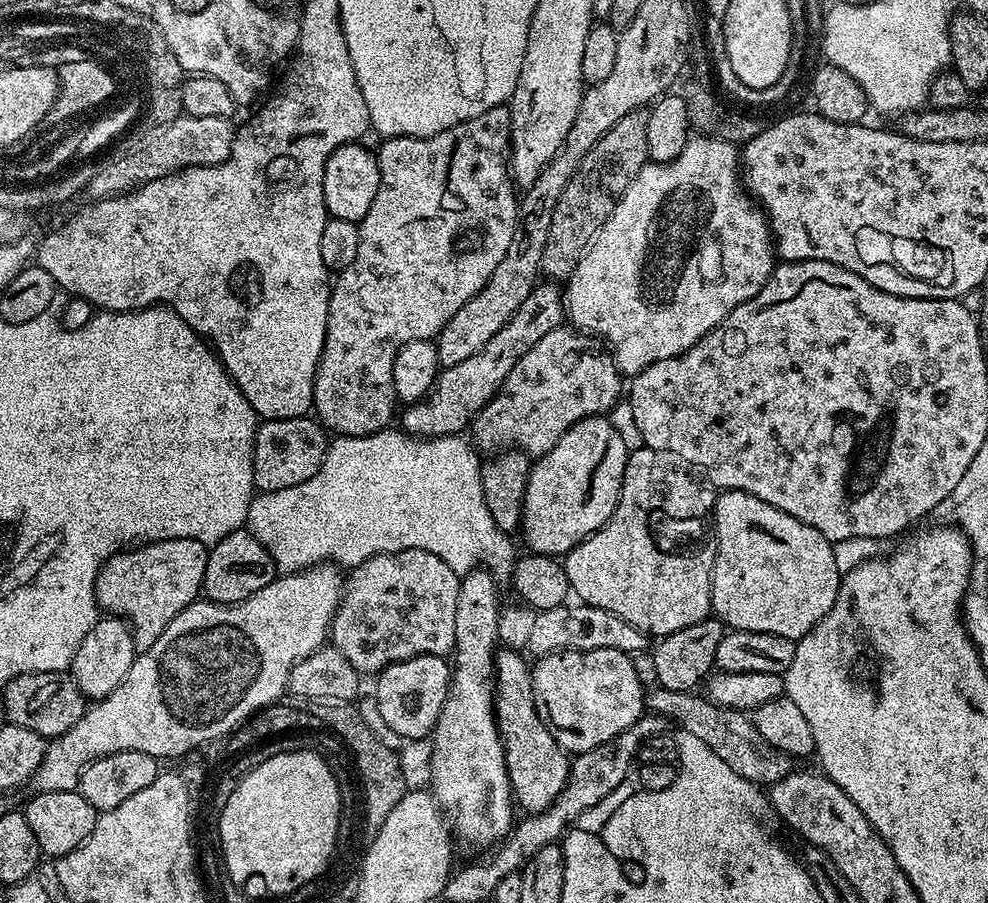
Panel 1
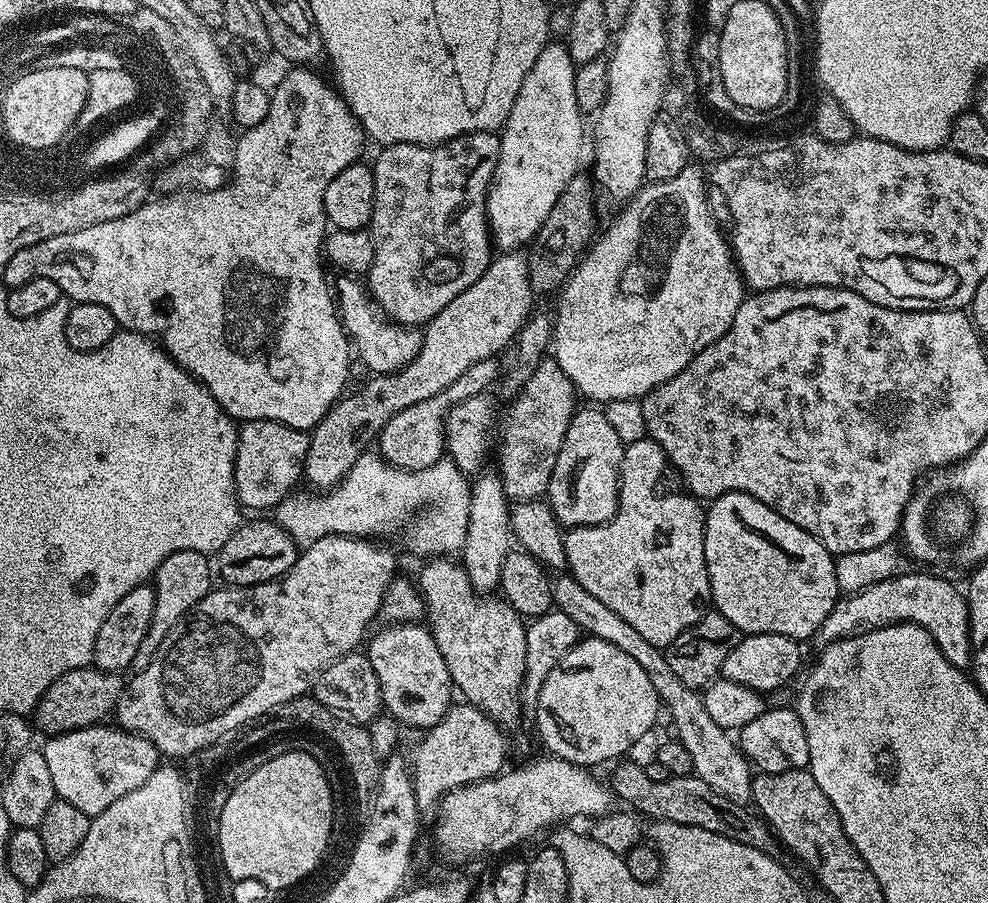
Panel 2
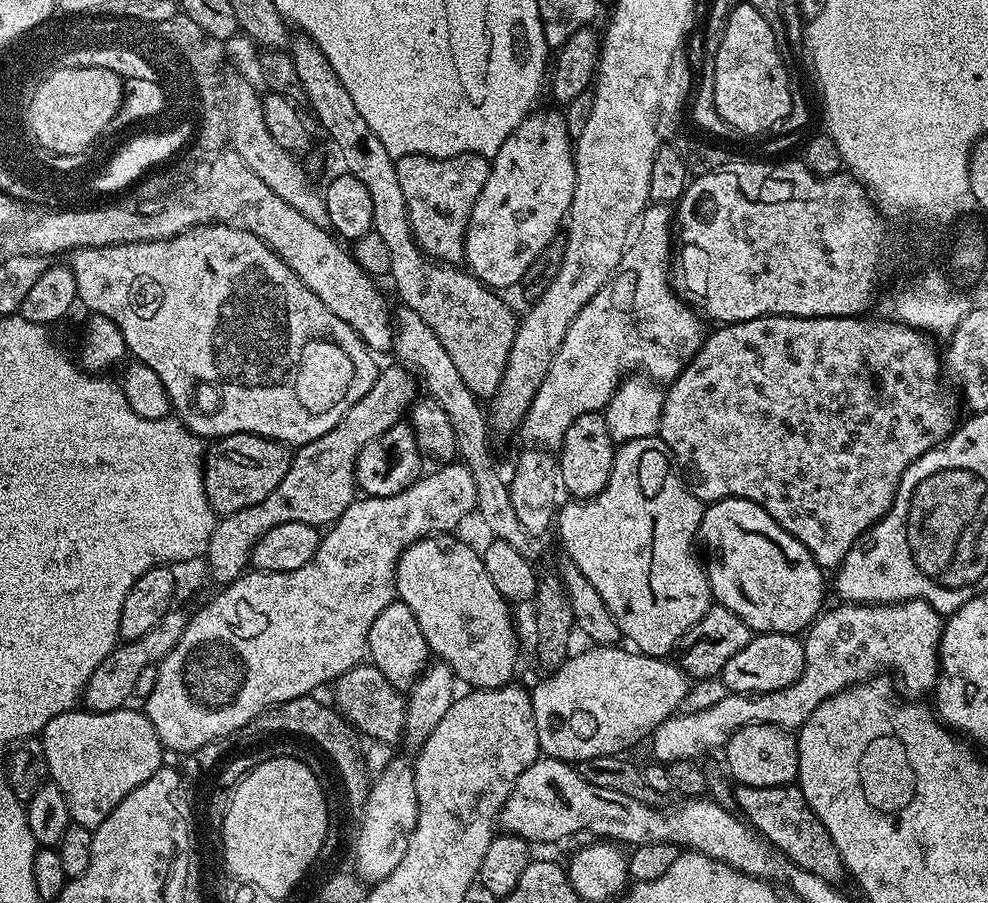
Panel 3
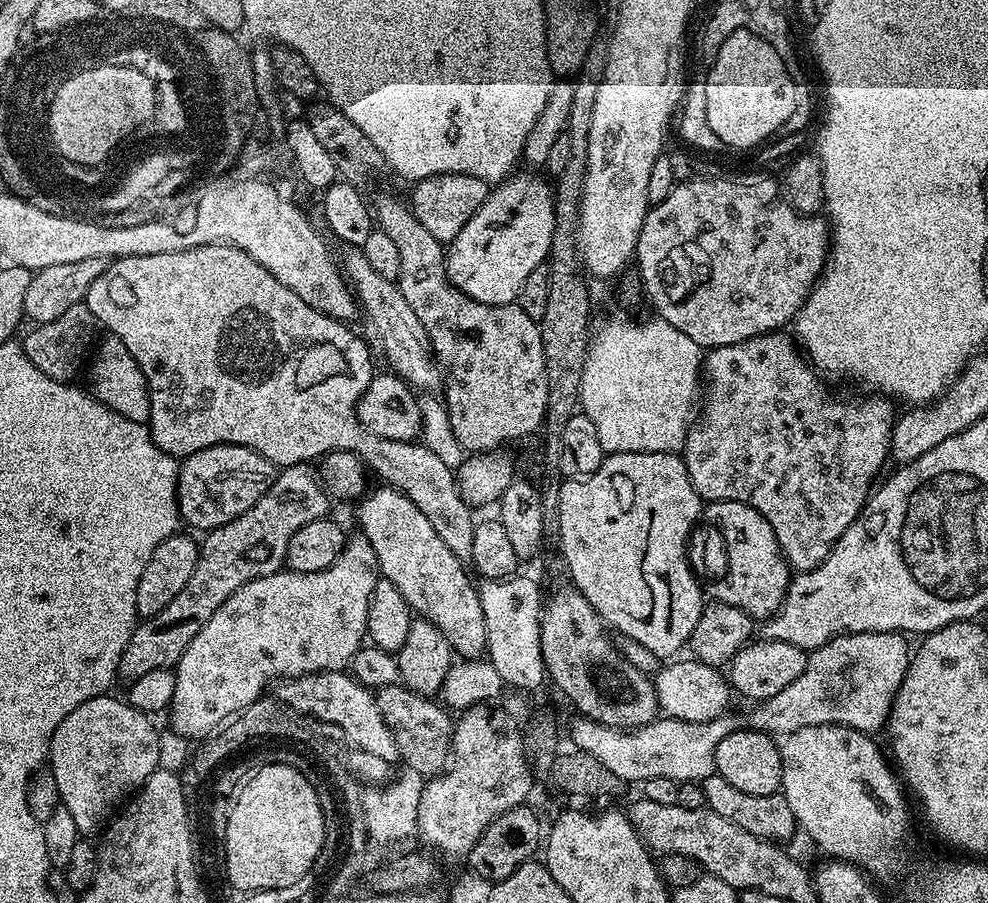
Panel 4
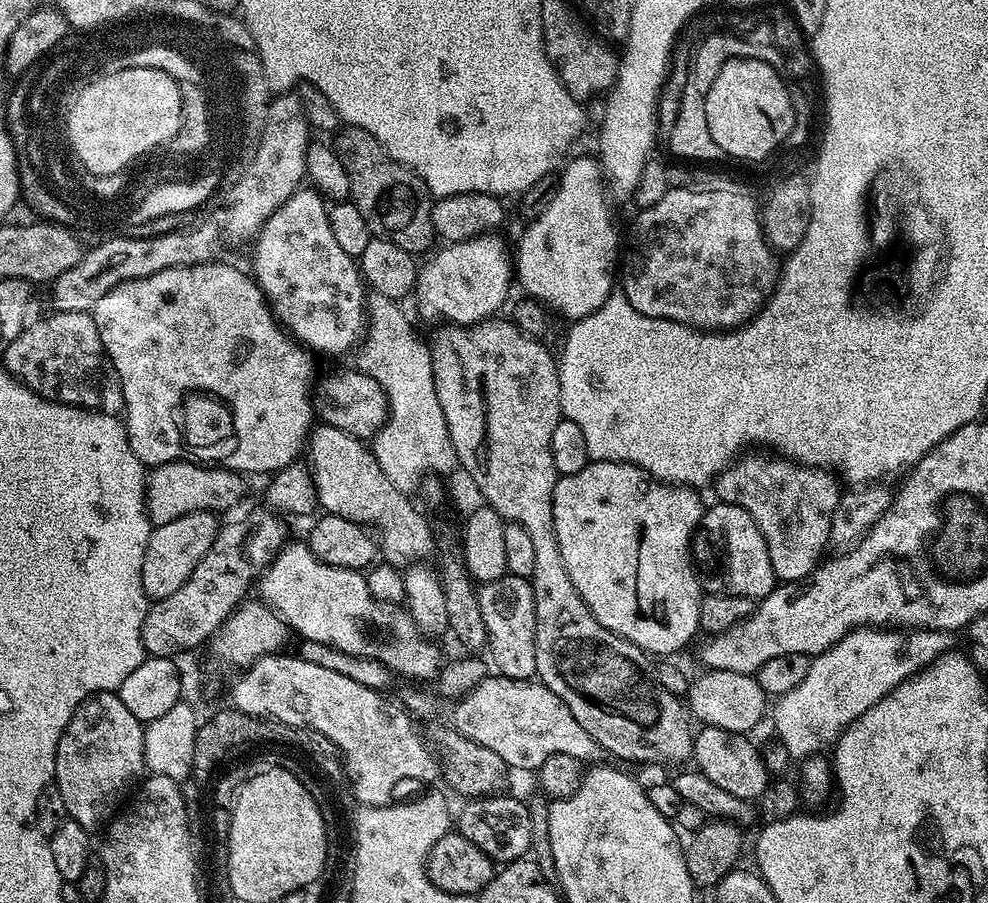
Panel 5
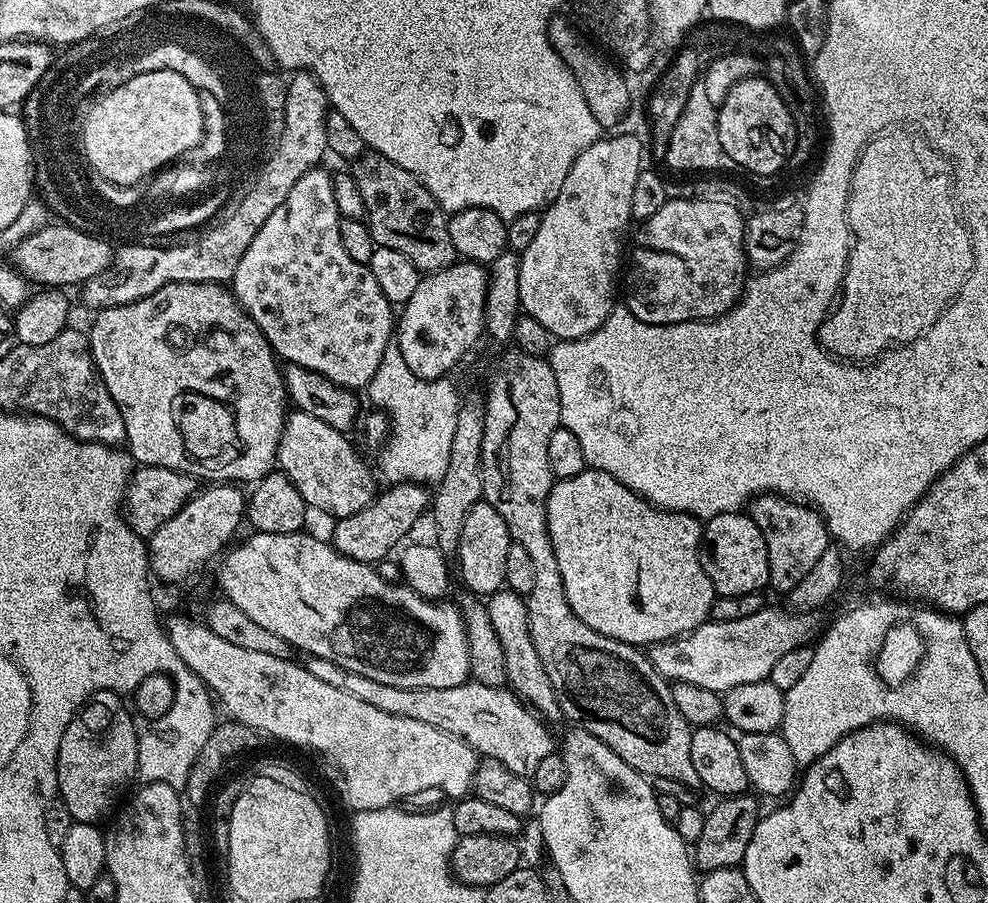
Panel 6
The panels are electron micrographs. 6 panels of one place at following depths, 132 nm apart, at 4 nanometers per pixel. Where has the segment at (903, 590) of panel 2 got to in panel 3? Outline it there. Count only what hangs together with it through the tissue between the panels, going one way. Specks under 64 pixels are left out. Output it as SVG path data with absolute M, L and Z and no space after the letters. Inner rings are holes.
M903 600L901 604L840 602L837 605L837 608L829 607L817 616L811 628L807 629L802 640L804 669L794 683L782 690L759 694L728 692L709 708L685 711L663 720L650 736L652 752L656 755L653 757L660 762L696 760L711 748L723 749L734 733L751 724L773 724L779 728L799 730L818 705L834 694L887 672L896 672L898 684L900 679L899 687L904 687L912 698L923 697L920 695L935 685L940 635L944 632L941 613L932 609L925 600Z

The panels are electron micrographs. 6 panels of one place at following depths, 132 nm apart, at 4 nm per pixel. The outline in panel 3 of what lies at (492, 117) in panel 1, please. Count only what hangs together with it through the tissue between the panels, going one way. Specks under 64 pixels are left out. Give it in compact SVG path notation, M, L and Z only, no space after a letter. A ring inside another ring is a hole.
M478 154L432 160L429 156L401 156L396 160L398 186L402 186L408 221L421 250L442 264L459 265L464 258L464 235L482 186L486 186L490 160Z

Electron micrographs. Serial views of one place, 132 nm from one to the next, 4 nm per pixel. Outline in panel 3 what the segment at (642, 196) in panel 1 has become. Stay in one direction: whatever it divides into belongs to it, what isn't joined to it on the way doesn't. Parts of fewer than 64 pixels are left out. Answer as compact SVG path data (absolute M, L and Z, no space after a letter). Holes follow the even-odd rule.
M649 203L640 216L631 246L626 254L622 254L622 262L618 262L602 290L598 290L598 294L594 294L594 298L590 298L590 302L578 310L574 322L570 322L570 330L566 330L566 338L562 338L562 350L558 350L554 362L550 362L550 370L542 386L538 386L538 394L534 394L534 402L530 402L530 410L519 426L518 437L524 446L559 449L569 426L582 414L603 413L610 398L616 393L616 387L629 374L643 373L653 382L671 382L688 365L692 355L704 345L705 321L695 311L692 313L687 308L689 305L679 295L676 297L672 293L674 284L670 279L670 249L673 244L673 209L666 204Z

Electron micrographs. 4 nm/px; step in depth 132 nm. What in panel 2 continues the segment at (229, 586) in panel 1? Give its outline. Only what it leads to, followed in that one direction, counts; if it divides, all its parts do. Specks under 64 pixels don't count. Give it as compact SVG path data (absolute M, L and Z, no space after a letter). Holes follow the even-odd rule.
M245 519L230 534L230 539L226 541L226 546L222 546L218 553L220 568L218 564L218 576L225 585L249 588L252 584L261 584L277 580L279 576L286 575L294 566L298 555L298 546L282 530L282 526L277 524L275 519L268 520L248 520Z

